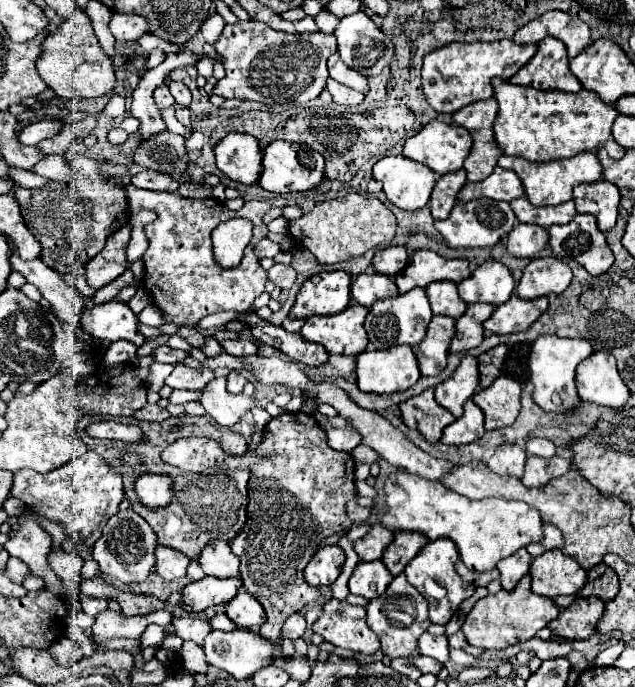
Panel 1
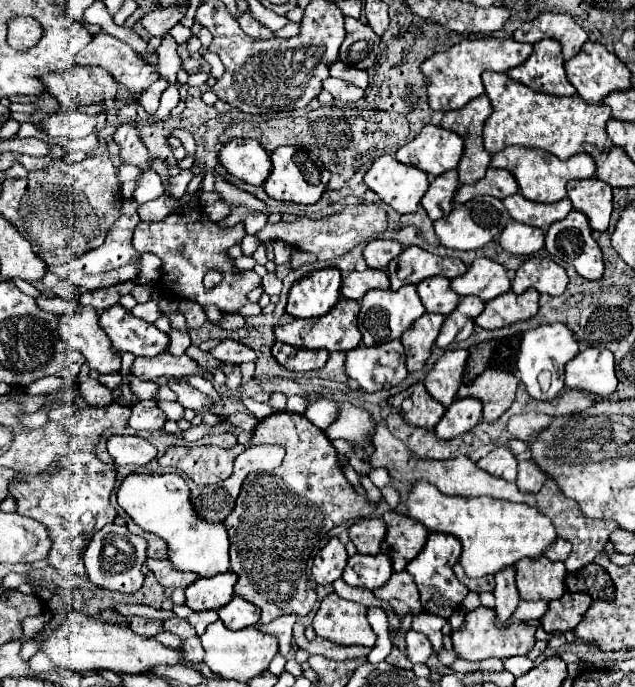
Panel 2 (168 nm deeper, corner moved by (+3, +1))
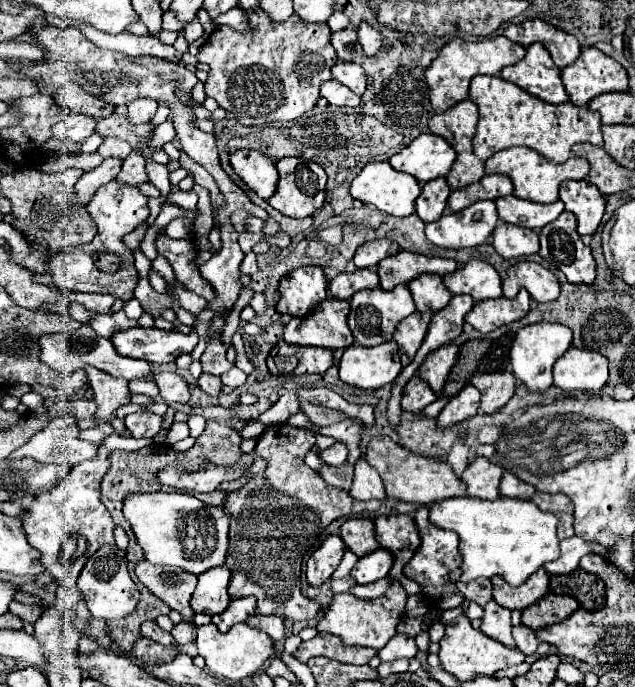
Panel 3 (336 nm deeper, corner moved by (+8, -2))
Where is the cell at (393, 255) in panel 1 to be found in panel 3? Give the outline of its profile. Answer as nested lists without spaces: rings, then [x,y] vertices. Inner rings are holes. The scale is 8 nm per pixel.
[[[372,240],[372,242],[364,242],[354,256],[354,264],[358,268],[376,268],[380,260],[392,256],[398,252],[398,244],[394,244],[392,240]]]

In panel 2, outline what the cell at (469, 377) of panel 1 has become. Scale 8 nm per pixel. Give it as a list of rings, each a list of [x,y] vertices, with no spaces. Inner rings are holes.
[[[467,349],[445,351],[423,381],[427,391],[445,407],[449,407],[455,399],[455,393],[457,393],[461,377],[463,377],[463,367],[465,367],[467,355],[469,355]]]

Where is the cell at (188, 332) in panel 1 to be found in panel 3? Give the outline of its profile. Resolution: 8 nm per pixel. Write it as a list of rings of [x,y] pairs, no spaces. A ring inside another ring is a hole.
[[[200,374],[198,386],[200,386],[206,394],[210,394],[210,396],[218,396],[220,390],[222,390],[222,382],[220,382],[220,378],[214,376],[214,374]]]

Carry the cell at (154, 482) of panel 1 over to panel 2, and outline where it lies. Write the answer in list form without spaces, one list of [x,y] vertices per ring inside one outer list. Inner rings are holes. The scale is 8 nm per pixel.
[[[129,475],[117,491],[117,503],[143,529],[161,537],[167,545],[167,559],[179,571],[193,571],[213,577],[229,571],[229,539],[223,523],[207,523],[191,505],[187,483],[175,475]]]

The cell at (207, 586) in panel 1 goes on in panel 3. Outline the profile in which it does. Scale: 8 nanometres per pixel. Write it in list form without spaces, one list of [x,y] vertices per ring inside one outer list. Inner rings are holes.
[[[218,566],[218,568],[210,568],[208,572],[202,572],[198,576],[196,592],[192,594],[190,600],[192,610],[208,616],[224,612],[224,608],[228,608],[230,604],[230,596],[226,590],[228,580],[230,580],[230,570],[226,566]]]

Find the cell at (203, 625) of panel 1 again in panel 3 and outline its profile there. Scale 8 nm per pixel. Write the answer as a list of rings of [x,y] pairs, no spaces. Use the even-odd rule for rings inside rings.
[[[144,622],[142,628],[140,628],[140,634],[158,642],[158,644],[164,644],[164,646],[170,646],[174,644],[174,638],[170,632],[164,632],[156,622]]]

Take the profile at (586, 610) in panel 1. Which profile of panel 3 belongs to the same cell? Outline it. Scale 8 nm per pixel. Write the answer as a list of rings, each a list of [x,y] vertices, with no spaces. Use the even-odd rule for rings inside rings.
[[[546,594],[540,602],[522,610],[522,622],[524,622],[524,626],[538,632],[546,626],[566,620],[568,616],[572,616],[572,612],[576,612],[576,608],[578,608],[578,600],[572,596]]]

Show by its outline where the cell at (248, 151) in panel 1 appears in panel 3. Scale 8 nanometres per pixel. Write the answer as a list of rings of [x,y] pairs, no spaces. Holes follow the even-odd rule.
[[[236,150],[234,154],[230,154],[230,164],[234,172],[246,182],[246,186],[260,198],[268,200],[274,194],[278,172],[276,164],[270,158],[256,150]]]

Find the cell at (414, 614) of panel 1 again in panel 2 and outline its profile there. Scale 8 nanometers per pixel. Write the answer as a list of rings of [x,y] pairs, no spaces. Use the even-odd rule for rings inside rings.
[[[407,571],[401,573],[393,573],[391,579],[387,581],[387,585],[383,585],[383,589],[375,589],[373,595],[377,599],[387,601],[393,611],[403,617],[405,613],[413,613],[417,615],[421,611],[421,603],[419,603],[419,593],[417,593],[417,585],[413,581],[413,577]]]

